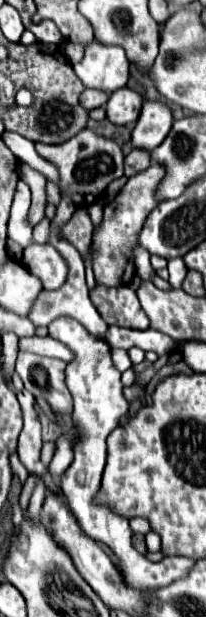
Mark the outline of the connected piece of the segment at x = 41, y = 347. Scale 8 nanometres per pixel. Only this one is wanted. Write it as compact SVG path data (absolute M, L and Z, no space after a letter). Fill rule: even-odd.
M35 335L35 337L19 339L19 349L29 351L29 353L37 353L37 355L45 355L45 357L55 357L55 359L61 359L65 363L71 363L75 359L73 351L69 351L67 345L63 345L57 339L51 339L49 335L47 337Z

